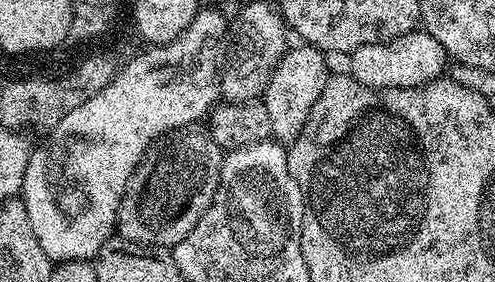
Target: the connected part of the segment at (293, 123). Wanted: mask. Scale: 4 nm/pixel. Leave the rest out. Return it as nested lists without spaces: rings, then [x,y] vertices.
[[[308,45],[290,46],[279,65],[271,73],[271,81],[267,81],[267,89],[263,102],[271,120],[271,136],[276,142],[288,145],[303,133],[303,125],[307,125],[307,117],[311,117],[311,109],[315,101],[319,101],[319,93],[323,93],[323,85],[327,85],[331,68],[326,52]]]

